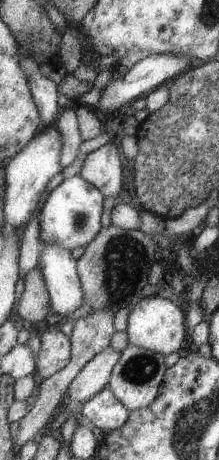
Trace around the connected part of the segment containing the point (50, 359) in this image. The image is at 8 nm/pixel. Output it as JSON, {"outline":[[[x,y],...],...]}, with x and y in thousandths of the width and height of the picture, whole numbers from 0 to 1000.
{"outline":[[[215,704],[178,733],[178,761],[155,807],[196,824],[237,817],[297,798],[320,778],[320,739],[283,726],[265,709]]]}

